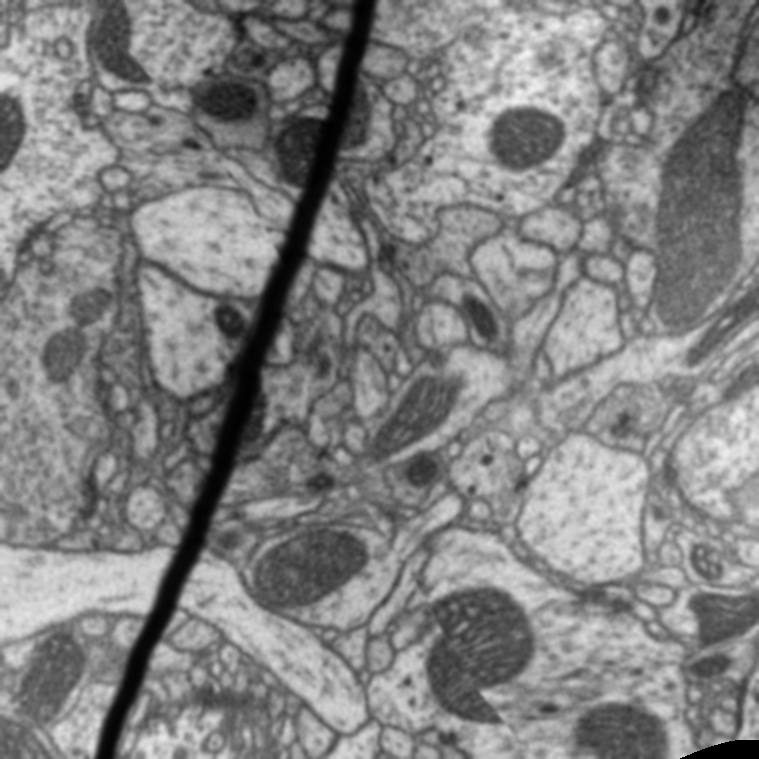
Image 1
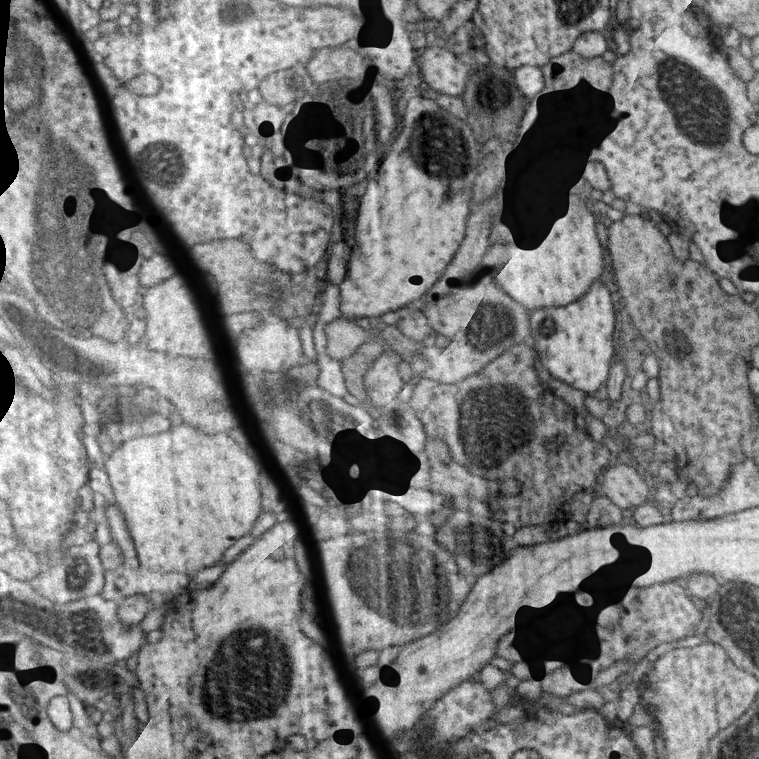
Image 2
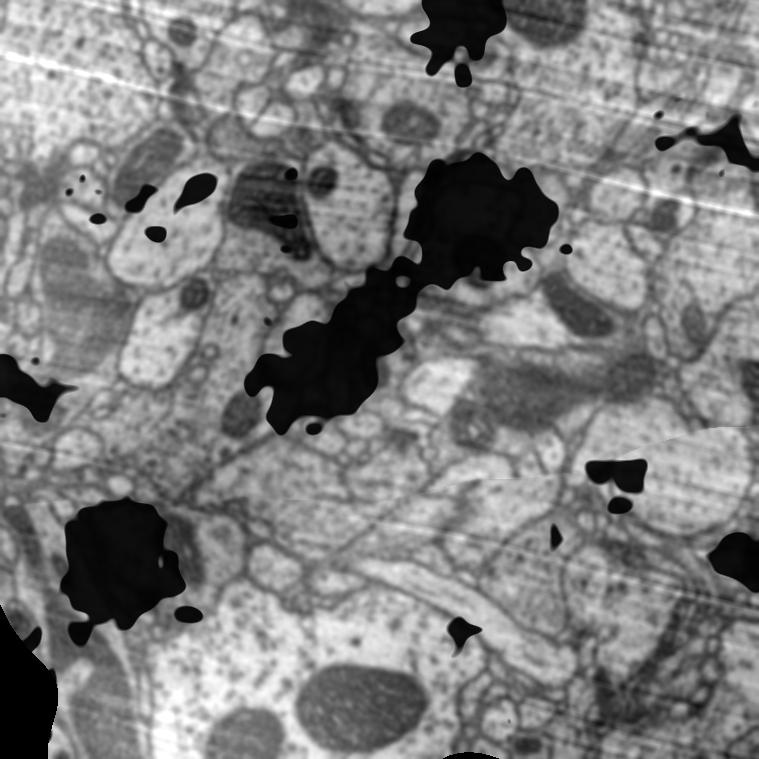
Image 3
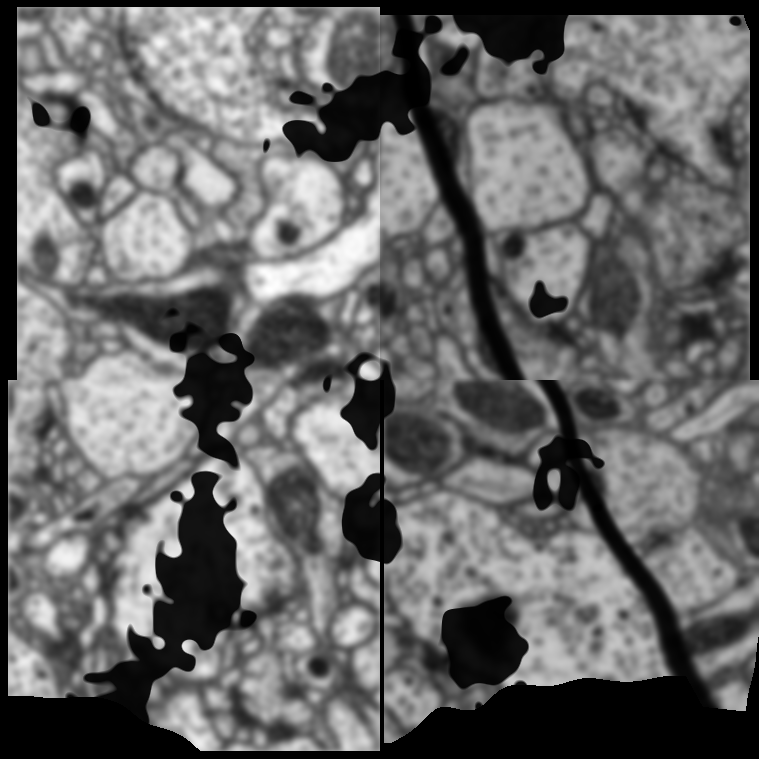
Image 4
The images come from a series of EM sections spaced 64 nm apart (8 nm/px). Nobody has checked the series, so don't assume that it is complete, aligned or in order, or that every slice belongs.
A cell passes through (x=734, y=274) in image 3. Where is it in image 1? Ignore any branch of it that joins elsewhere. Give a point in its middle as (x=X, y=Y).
(x=702, y=193)

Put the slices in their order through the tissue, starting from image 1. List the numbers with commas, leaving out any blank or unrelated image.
1, 2, 4, 3

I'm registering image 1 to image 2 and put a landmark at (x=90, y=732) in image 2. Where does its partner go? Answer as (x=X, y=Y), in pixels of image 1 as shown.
(x=748, y=710)

